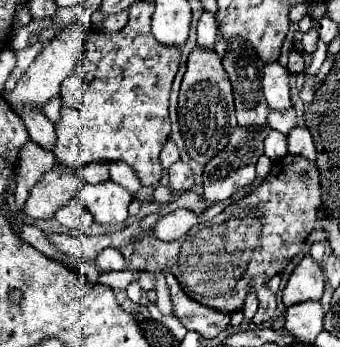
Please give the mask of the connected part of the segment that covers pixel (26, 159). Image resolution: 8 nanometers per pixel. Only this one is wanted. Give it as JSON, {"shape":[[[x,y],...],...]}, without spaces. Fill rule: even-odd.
{"shape":[[[34,141],[24,143],[24,149],[20,149],[20,161],[16,167],[16,205],[18,209],[22,209],[22,205],[26,203],[30,189],[36,185],[42,173],[52,169],[54,165],[56,165],[56,159],[50,151],[36,145]]]}

